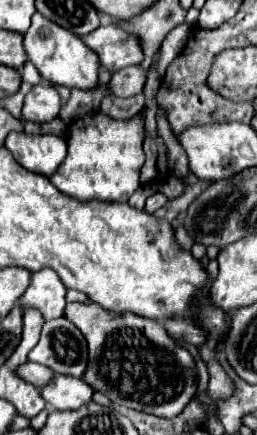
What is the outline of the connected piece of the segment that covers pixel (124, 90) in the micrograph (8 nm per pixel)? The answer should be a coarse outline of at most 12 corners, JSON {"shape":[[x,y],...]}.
{"shape":[[128,66],[112,76],[112,90],[120,98],[144,90],[146,70]]}

